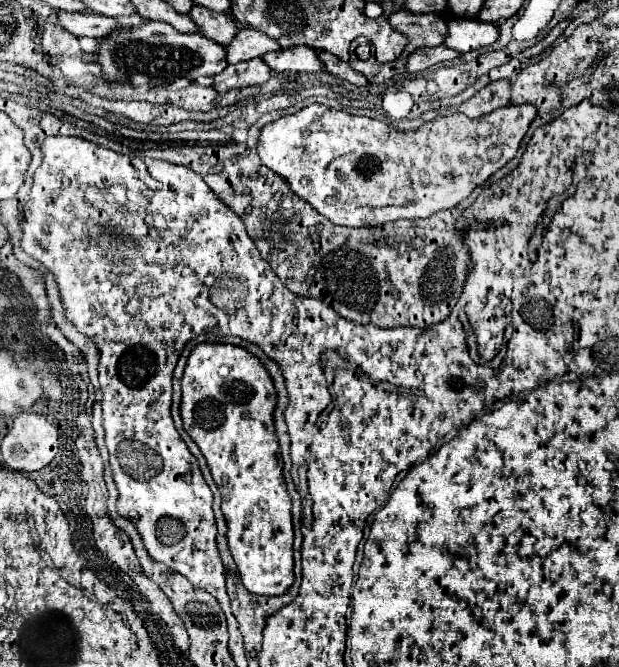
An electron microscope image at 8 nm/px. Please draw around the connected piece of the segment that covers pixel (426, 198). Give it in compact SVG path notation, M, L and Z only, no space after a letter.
M313 103L299 113L267 123L259 135L257 153L265 167L277 171L299 199L311 203L331 223L341 227L377 227L387 221L425 219L467 199L477 185L483 185L515 157L535 115L533 105L507 105L479 119L469 119L463 113L437 115L415 131L397 131L383 121Z

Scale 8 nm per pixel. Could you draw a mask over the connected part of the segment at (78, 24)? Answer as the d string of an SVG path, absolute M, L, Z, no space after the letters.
M57 11L59 23L63 29L73 33L75 37L105 37L113 29L119 29L121 25L113 17L103 17L103 15L93 15L87 11L81 13L67 13L67 11Z

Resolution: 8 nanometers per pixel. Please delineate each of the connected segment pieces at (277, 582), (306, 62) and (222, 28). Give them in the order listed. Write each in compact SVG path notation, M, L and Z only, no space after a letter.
M199 343L193 347L185 373L181 377L181 417L189 437L197 443L209 463L211 475L221 493L221 511L227 521L227 545L239 569L241 581L247 591L257 595L281 595L293 583L293 523L291 523L291 497L287 495L283 479L283 461L273 427L275 387L249 351L235 345Z
M293 47L285 51L269 51L261 55L271 71L321 71L323 65L317 59L317 51L311 47Z
M195 5L195 7L191 7L191 11L187 15L199 27L201 35L205 35L207 39L213 39L219 45L227 45L237 33L233 19L227 17L225 13L209 11L205 7Z

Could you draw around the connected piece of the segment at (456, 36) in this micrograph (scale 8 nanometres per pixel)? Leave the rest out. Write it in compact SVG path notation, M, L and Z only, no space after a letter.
M451 19L447 21L447 35L443 45L459 53L487 47L499 37L499 29L493 23L481 23L477 19Z

